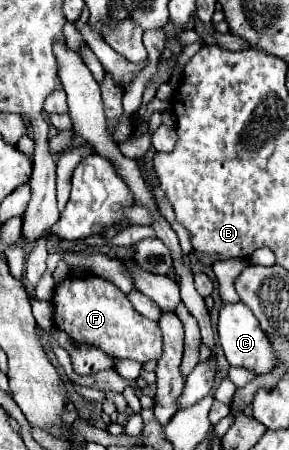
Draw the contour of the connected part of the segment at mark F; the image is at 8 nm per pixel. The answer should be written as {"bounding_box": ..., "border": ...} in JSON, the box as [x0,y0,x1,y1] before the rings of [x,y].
{"bounding_box":[54,274,162,364],"border":[[[68,274],[60,284],[54,286],[54,328],[66,332],[74,342],[94,346],[106,352],[110,358],[130,358],[140,364],[158,360],[162,354],[162,332],[156,322],[140,316],[128,296],[120,292],[112,282],[88,274]]]}

